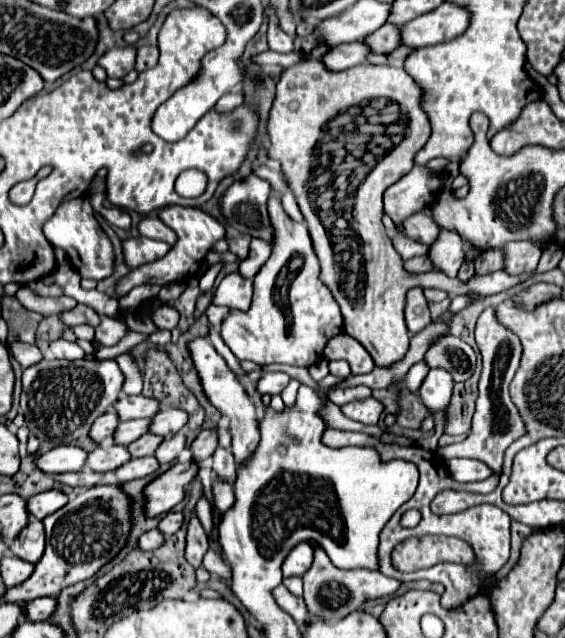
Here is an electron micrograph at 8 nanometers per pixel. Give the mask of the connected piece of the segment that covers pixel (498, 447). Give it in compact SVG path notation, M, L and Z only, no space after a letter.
M485 309L483 315L477 321L475 327L475 341L483 357L483 369L479 377L479 397L477 397L477 411L473 415L473 427L471 433L465 441L444 447L438 446L436 453L444 460L453 458L481 459L487 463L493 471L501 471L503 465L503 453L505 449L525 433L523 421L517 413L517 407L511 403L509 397L509 383L519 367L521 359L521 343L515 333L505 329L503 325L497 323L495 311Z

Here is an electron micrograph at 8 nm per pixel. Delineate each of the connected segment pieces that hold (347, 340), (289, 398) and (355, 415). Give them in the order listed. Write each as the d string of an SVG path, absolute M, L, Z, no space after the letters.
M339 333L335 335L327 347L325 347L325 359L345 359L349 365L351 365L351 371L353 375L359 375L359 373L369 373L375 363L371 359L371 355L363 349L363 345L359 345L353 337L347 337L345 333Z
M291 379L289 385L283 389L281 397L283 397L285 405L293 405L293 403L295 403L295 397L297 397L297 389L299 389L299 385L301 385L301 383L299 383L297 379Z
M372 396L365 401L345 404L340 409L345 417L353 419L353 421L361 421L365 425L378 423L381 414L384 412L383 404Z

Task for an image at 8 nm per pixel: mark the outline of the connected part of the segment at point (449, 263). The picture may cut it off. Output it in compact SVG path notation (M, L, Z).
M441 229L439 239L429 247L429 259L433 261L435 269L443 271L449 277L457 277L461 263L465 261L463 253L463 239L455 231Z

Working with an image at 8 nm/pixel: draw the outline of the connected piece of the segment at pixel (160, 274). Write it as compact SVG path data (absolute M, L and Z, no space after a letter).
M171 205L171 207L163 207L159 211L159 219L175 231L177 241L171 247L171 251L165 257L155 259L155 263L145 263L143 267L135 267L129 275L121 277L115 283L115 295L117 297L125 297L135 285L143 285L143 283L157 283L157 285L169 285L169 283L177 283L183 281L189 275L195 275L203 263L205 253L211 249L211 245L219 239L225 237L225 227L213 219L211 215L203 213L201 209L193 209L193 207L181 207L181 205Z

